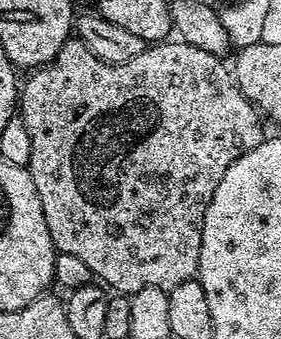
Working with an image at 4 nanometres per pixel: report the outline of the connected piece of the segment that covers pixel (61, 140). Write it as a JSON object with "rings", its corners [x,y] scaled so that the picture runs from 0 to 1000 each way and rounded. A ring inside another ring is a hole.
{"rings":[[[253,109],[221,136],[214,156],[199,156],[185,183],[117,201],[96,218],[107,224],[93,245],[85,233],[71,257],[71,348],[100,381],[100,404],[114,404],[114,463],[100,501],[114,546],[128,546],[128,569],[142,569],[142,605],[157,605],[157,652],[171,652],[171,687],[185,687],[196,743],[285,758],[285,770],[313,782],[338,826],[367,823],[349,829],[374,838],[395,861],[456,873],[477,873],[516,844],[552,844],[555,853],[598,864],[626,841],[655,841],[655,829],[701,814],[726,628],[740,628],[740,593],[754,593],[754,569],[769,569],[769,546],[783,546],[811,487],[826,487],[840,463],[911,440],[911,428],[925,428],[940,407],[925,330],[904,307],[875,295],[868,274],[847,260],[822,201],[808,189],[801,198],[779,165],[726,145],[698,145],[698,133],[644,121],[605,124],[566,121],[523,136],[491,165],[441,180],[438,189],[391,189],[342,168],[313,127]]]}

